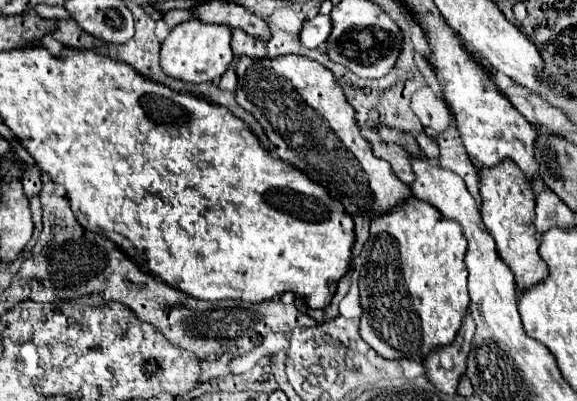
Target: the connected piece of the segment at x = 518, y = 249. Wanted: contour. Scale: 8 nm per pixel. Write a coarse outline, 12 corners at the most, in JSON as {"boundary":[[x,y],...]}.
{"boundary":[[512,161],[480,167],[480,213],[516,287],[548,275],[534,191]]}

